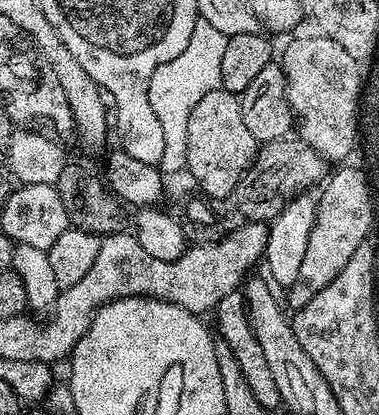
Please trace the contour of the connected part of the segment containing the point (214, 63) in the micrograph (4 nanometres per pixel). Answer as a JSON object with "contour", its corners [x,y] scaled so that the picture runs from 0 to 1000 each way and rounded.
{"contour":[[[538,48],[515,55],[509,92],[499,111],[467,130],[456,149],[414,159],[404,188],[393,188],[393,248],[404,253],[404,275],[425,292],[425,316],[435,320],[435,364],[425,369],[417,402],[433,417],[483,414],[493,402],[493,354],[499,352],[499,275],[509,255],[562,217],[583,207],[583,137],[594,130],[599,87]]]}

